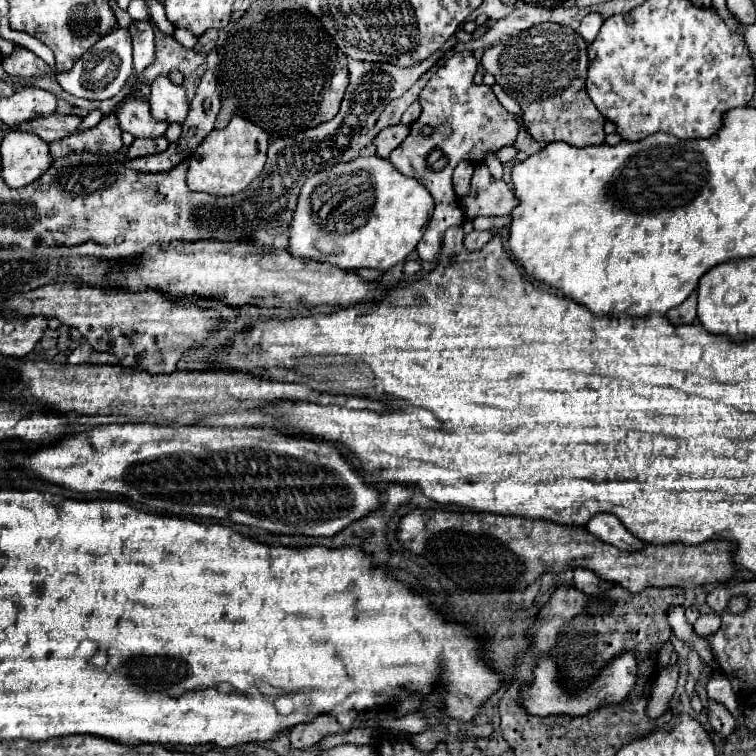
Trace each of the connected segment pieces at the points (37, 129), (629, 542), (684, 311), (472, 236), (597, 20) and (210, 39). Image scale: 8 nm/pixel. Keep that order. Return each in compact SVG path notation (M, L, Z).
M56 113L56 115L40 117L34 123L22 123L20 129L22 131L34 131L38 137L52 143L52 141L64 139L68 135L80 133L80 125L82 125L80 115L58 115Z
M600 513L600 515L594 515L590 519L590 523L586 525L586 529L596 535L598 539L602 541L608 541L624 551L630 551L630 549L640 549L644 543L634 537L632 533L626 531L626 527L614 517L614 515L608 515L608 513Z
M692 293L680 307L674 307L672 311L668 311L666 317L668 317L668 321L672 321L674 325L694 323L694 319L696 319L696 293Z
M472 231L464 237L464 247L468 251L478 251L482 249L490 239L494 237L494 231Z
M588 13L584 19L582 19L582 25L580 25L580 35L584 37L584 41L594 41L598 31L600 31L600 25L602 25L604 17L600 13Z
M208 29L204 35L198 37L198 43L194 47L196 53L210 53L216 47L216 39L218 39L218 31L216 29Z

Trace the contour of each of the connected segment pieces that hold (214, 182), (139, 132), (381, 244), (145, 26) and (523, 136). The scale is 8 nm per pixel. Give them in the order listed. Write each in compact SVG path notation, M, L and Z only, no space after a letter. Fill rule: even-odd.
M234 117L224 129L214 129L190 157L188 189L220 197L236 195L260 177L266 165L266 151L268 135L254 123L242 117Z
M132 89L130 95L126 95L124 105L118 109L120 127L138 139L156 139L164 135L168 125L154 121L150 115L150 105L136 97L142 97L142 93L138 89Z
M358 157L344 165L334 165L328 171L320 171L310 177L298 195L298 203L290 221L288 253L296 257L316 259L318 263L330 263L340 269L370 267L386 271L396 263L404 261L422 239L428 213L434 209L432 195L412 177L402 175L392 167L388 159L382 157Z
M132 21L130 35L134 43L134 79L154 61L154 29L148 21Z
M520 123L519 134L513 145L519 153L530 156L546 146L545 143L534 141L530 134L526 132L522 123Z

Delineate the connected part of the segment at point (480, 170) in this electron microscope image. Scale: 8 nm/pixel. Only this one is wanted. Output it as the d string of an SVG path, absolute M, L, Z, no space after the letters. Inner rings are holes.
M484 163L476 165L470 193L460 199L460 207L466 219L476 219L484 215L508 215L516 207L516 197L504 181L490 177Z

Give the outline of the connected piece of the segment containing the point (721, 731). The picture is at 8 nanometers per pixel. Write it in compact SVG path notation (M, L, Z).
M710 699L710 701L708 701L708 707L706 707L706 713L708 713L710 725L714 727L714 731L716 731L722 739L726 739L728 735L734 733L734 717L730 715L730 711L728 711L722 703Z

